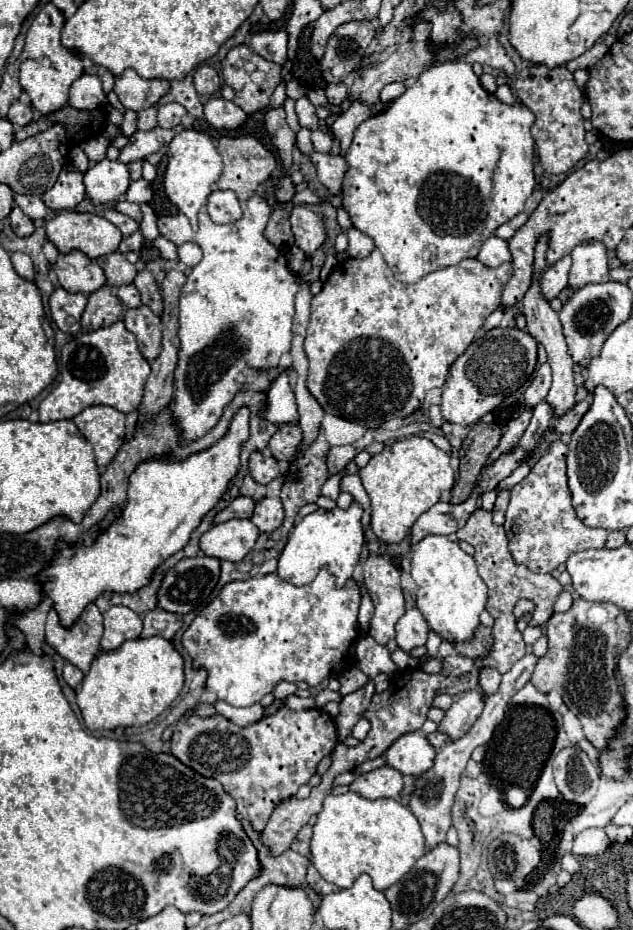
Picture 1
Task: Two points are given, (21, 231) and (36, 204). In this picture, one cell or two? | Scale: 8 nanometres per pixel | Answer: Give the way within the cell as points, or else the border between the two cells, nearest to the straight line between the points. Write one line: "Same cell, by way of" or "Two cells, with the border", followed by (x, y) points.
Two cells, with the border (14, 205), (20, 207), (37, 224)

